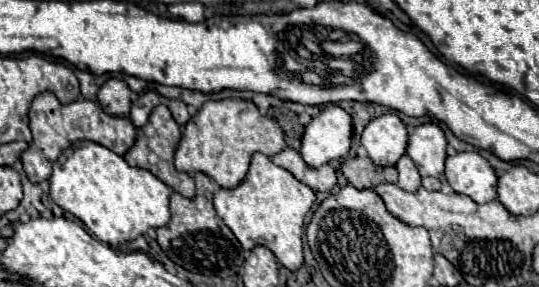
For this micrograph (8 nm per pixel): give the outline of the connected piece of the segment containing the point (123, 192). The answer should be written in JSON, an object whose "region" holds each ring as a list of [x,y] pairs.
{"region":[[[86,140],[72,144],[54,162],[50,198],[82,220],[98,240],[112,246],[122,246],[146,234],[148,228],[160,228],[170,222],[170,188],[162,180],[142,168],[130,168],[116,152]]]}

